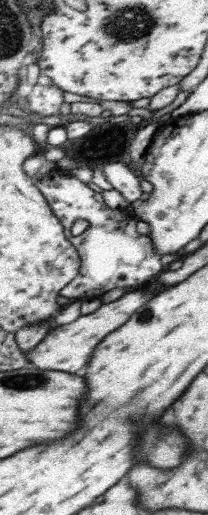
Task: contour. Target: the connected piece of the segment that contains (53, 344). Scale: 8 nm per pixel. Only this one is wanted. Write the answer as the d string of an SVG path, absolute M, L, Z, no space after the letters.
M142 286L138 289L131 290L130 292L124 293L121 297L114 301L101 305L96 308L92 313L82 315L80 318L76 318L74 322L70 322L60 326L53 326L44 338L33 346L29 352L24 352L24 358L28 360L29 364L38 368L38 370L62 370L62 372L76 372L80 368L84 368L88 364L88 358L94 350L94 346L106 336L110 334L112 330L116 330L118 326L122 326L130 314L142 306L146 300L150 300L150 296L154 296L154 292L150 292Z

